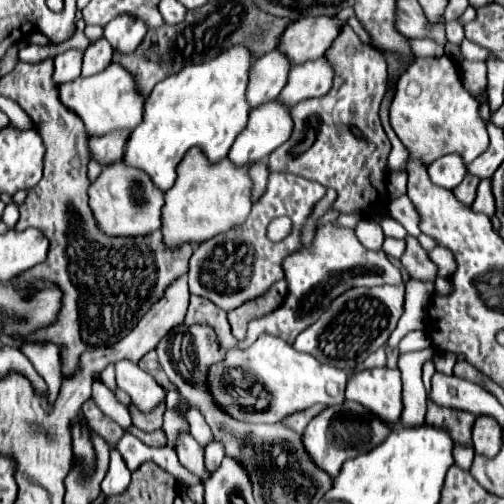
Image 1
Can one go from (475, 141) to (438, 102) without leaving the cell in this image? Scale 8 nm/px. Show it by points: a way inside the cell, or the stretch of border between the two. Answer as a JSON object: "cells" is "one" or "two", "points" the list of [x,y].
{"cells":"one","points":[[453,126]]}

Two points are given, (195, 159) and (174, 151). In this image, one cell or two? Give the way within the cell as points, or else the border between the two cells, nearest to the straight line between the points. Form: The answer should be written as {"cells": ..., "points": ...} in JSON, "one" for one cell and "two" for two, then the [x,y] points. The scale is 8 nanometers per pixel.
{"cells":"two","points":[[165,193],[176,183],[178,166],[193,147],[200,147],[212,162],[219,162],[222,158],[228,157]]}

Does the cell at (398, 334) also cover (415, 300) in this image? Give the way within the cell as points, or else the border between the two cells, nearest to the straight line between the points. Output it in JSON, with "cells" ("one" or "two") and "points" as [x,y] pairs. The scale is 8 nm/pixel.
{"cells":"one","points":[[409,317]]}

